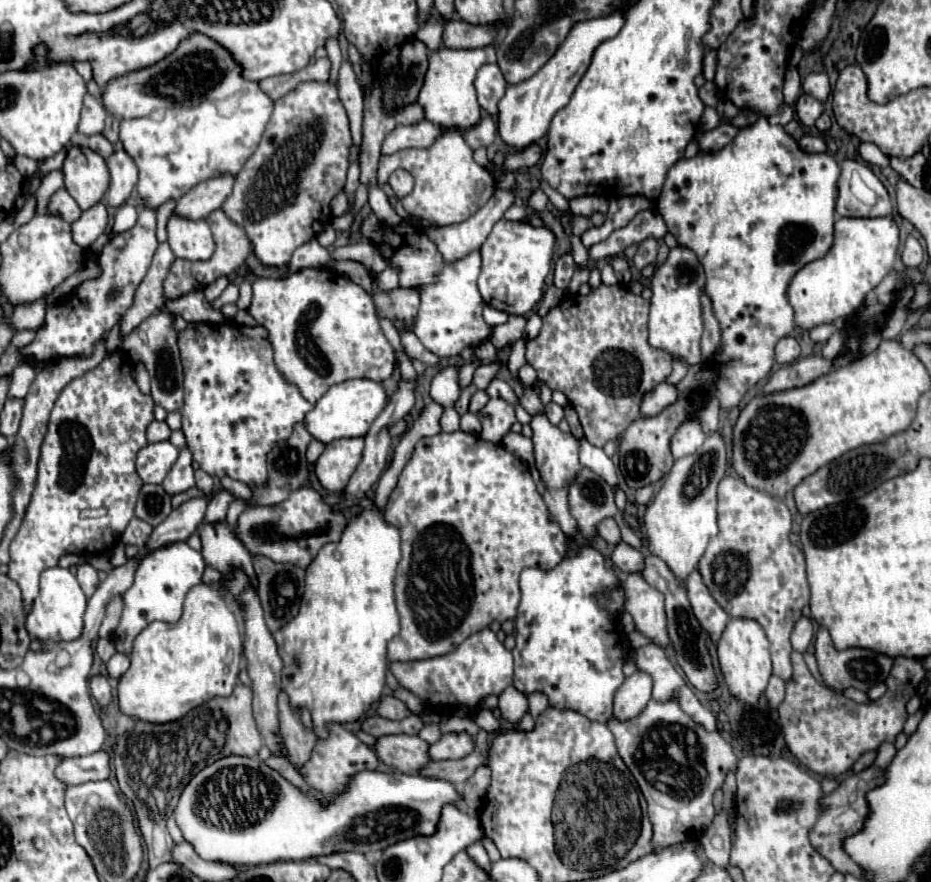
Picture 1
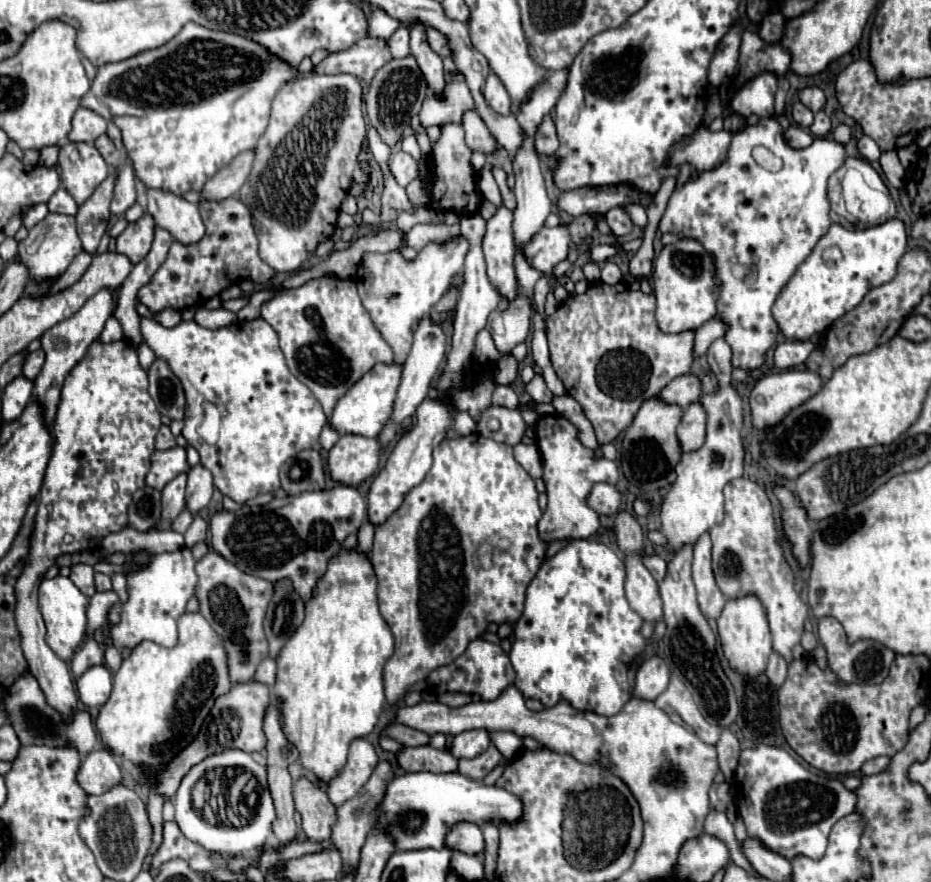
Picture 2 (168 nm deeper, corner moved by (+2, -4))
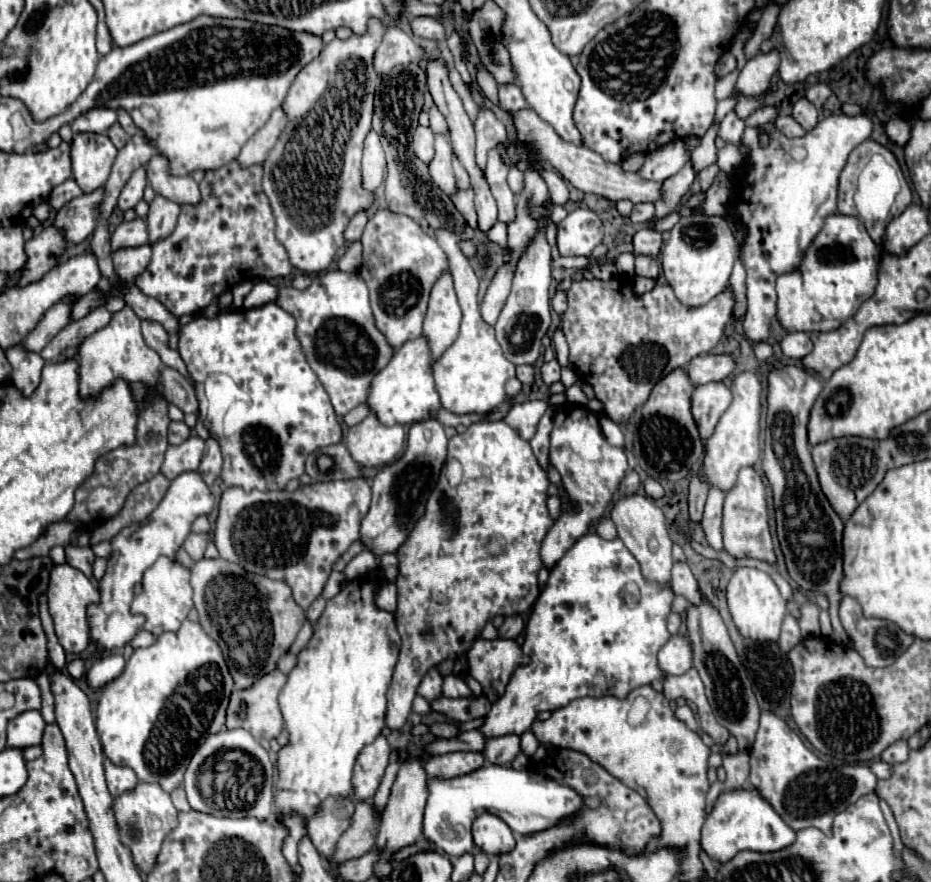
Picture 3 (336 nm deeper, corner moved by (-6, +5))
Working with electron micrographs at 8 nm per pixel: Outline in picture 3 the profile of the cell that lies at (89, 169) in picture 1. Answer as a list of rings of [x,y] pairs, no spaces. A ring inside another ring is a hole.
[[[83,132],[71,142],[71,164],[73,178],[83,192],[93,192],[101,188],[115,162],[117,148],[107,134]]]

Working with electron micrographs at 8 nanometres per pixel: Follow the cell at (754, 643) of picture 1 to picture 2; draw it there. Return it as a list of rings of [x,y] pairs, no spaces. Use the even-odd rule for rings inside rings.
[[[747,595],[741,599],[729,599],[721,617],[717,619],[717,631],[721,639],[721,649],[725,659],[729,661],[731,669],[739,675],[753,679],[753,675],[761,675],[767,667],[767,659],[773,651],[771,647],[771,633],[765,619],[763,605],[755,595]]]

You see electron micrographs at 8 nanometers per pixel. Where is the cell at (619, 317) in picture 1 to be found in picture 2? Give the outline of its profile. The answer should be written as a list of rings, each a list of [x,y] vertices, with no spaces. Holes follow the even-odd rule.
[[[597,281],[583,295],[569,295],[557,311],[547,317],[547,339],[553,371],[563,381],[567,393],[583,407],[599,445],[613,443],[617,435],[631,425],[641,403],[653,399],[675,377],[687,375],[693,363],[693,331],[679,335],[661,333],[655,321],[655,297],[631,291],[625,283],[605,285]]]

